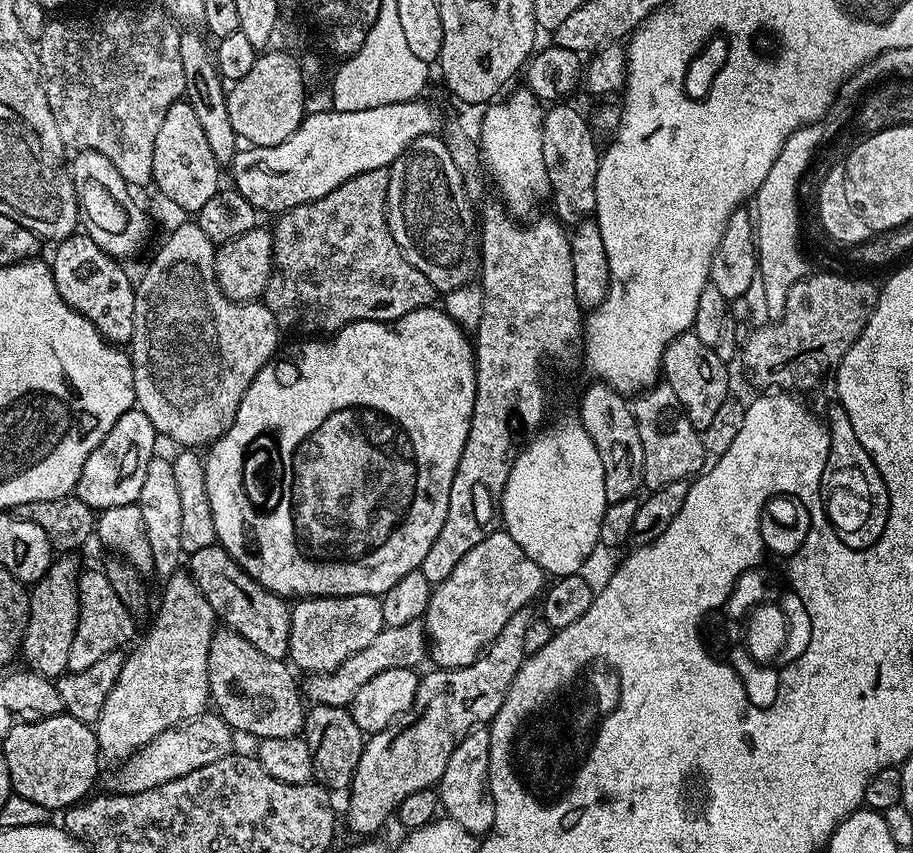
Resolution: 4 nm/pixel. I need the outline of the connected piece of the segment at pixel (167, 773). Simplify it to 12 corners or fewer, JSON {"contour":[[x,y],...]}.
{"contour":[[215,711],[162,730],[121,763],[115,793],[141,793],[233,755]]}

